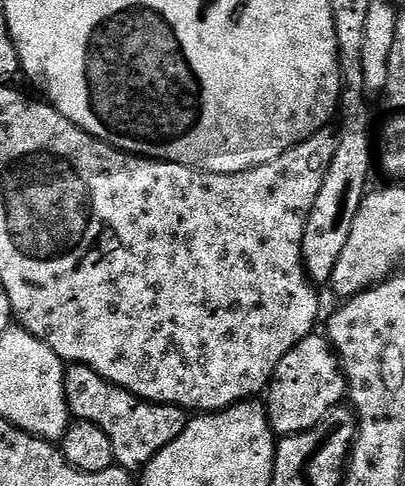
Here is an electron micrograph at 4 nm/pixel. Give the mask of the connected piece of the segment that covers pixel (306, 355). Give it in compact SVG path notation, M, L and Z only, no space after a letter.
M323 335L307 336L278 362L266 389L267 396L268 425L280 438L310 431L315 424L323 422L331 408L339 406L340 399L343 401L346 396L344 372L340 369L340 359Z

